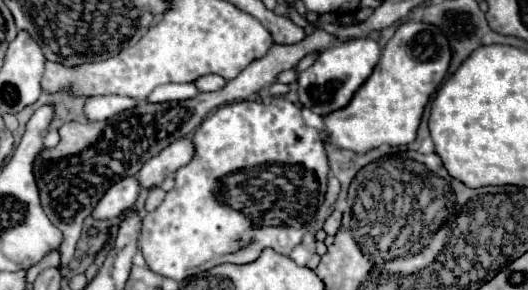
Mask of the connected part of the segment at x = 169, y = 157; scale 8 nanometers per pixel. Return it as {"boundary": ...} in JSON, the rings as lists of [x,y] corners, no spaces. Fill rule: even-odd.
{"boundary":[[[179,139],[175,143],[171,143],[169,147],[165,147],[159,155],[155,155],[153,159],[149,159],[137,179],[139,179],[139,185],[143,189],[151,189],[151,187],[157,187],[163,183],[163,179],[171,173],[175,173],[179,167],[187,165],[193,157],[193,145],[191,145],[191,139]]]}

